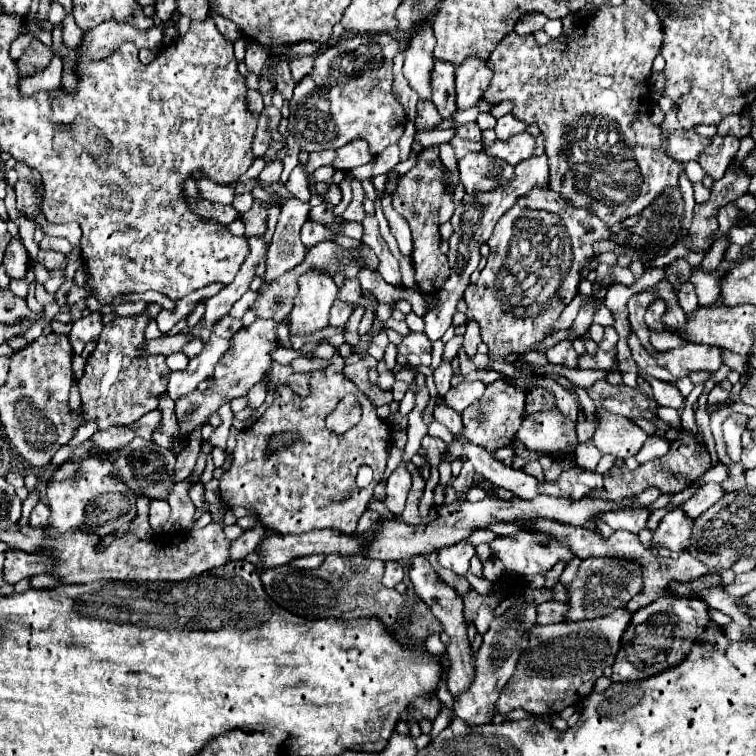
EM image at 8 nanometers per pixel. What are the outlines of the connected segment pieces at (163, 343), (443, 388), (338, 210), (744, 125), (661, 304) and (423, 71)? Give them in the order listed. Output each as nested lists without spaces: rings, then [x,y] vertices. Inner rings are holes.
[[[185,333],[175,335],[175,337],[159,337],[153,341],[147,341],[147,345],[143,345],[143,353],[165,353],[165,357],[169,357],[171,353],[181,351],[181,347],[189,341],[191,337],[187,337]]]
[[[443,361],[443,363],[441,363],[437,369],[435,369],[433,377],[435,377],[437,393],[439,393],[439,397],[443,397],[443,395],[445,395],[445,393],[451,389],[451,377],[453,377],[451,363],[449,363],[449,361]]]
[[[345,177],[345,179],[340,184],[342,199],[341,202],[334,207],[334,214],[336,216],[341,216],[352,200],[351,182],[353,180],[354,179],[352,179],[351,177]]]
[[[731,115],[719,123],[719,135],[733,135],[737,139],[751,135],[751,119],[747,115]]]
[[[655,301],[649,309],[647,309],[647,313],[645,313],[645,321],[647,321],[647,325],[653,329],[653,331],[665,331],[665,327],[663,327],[663,323],[661,323],[661,317],[665,315],[665,301]]]
[[[421,25],[419,33],[409,39],[405,49],[403,75],[411,89],[419,93],[421,99],[431,99],[431,69],[433,69],[433,47],[435,35],[431,25]]]

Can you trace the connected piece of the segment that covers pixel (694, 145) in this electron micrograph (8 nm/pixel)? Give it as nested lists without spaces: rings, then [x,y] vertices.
[[[673,107],[673,111],[665,117],[661,129],[663,137],[667,137],[667,153],[671,153],[675,161],[697,161],[701,151],[709,147],[709,139],[679,125],[677,107]]]

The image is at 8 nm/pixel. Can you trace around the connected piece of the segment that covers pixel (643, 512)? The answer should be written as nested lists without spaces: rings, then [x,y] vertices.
[[[611,509],[611,513],[601,513],[595,521],[607,523],[611,529],[625,529],[631,533],[639,533],[647,527],[647,509]]]

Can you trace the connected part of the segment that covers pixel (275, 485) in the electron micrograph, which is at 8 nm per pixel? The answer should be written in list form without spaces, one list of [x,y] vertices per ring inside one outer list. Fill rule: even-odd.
[[[327,367],[323,371],[313,371],[309,389],[309,395],[303,399],[287,385],[277,387],[273,405],[255,425],[243,429],[237,435],[233,465],[221,475],[219,495],[227,507],[253,509],[257,519],[265,527],[281,535],[307,533],[327,527],[351,535],[357,527],[359,517],[367,509],[367,503],[373,497],[373,485],[365,489],[357,487],[357,471],[361,465],[369,465],[375,473],[373,481],[383,479],[391,429],[385,421],[377,419],[373,403],[339,369]],[[347,393],[357,395],[363,417],[353,429],[337,435],[325,427],[325,417],[333,413],[337,403]],[[275,431],[299,431],[301,441],[277,449],[273,455],[267,457],[267,439]]]

